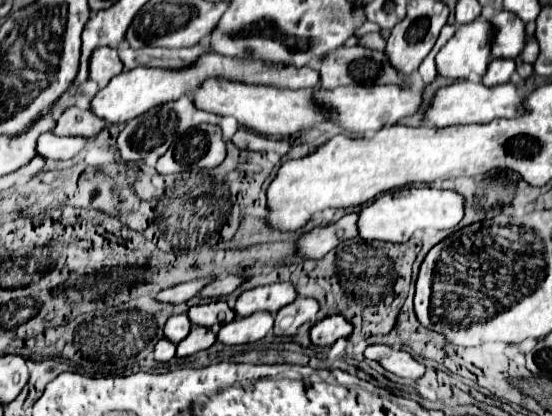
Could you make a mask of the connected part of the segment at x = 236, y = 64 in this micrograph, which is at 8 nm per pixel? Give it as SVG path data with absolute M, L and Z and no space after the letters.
M209 51L203 55L195 65L183 69L183 71L159 71L151 67L137 67L131 71L123 71L115 75L89 103L89 111L97 115L103 121L109 123L125 123L133 117L139 117L141 113L149 111L151 107L157 107L159 103L175 101L185 93L191 93L205 77L211 75L227 75L229 79L247 79L249 83L273 83L277 87L291 87L291 89L303 89L303 87L315 87L319 83L319 73L311 67L275 67L267 63L259 63L255 59L231 59L217 55L215 51Z

